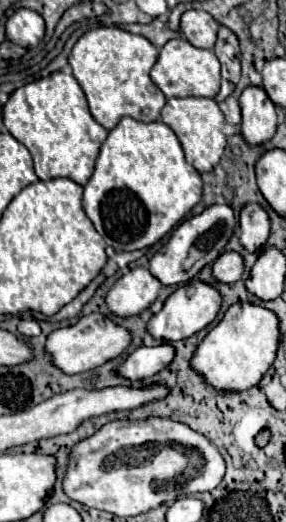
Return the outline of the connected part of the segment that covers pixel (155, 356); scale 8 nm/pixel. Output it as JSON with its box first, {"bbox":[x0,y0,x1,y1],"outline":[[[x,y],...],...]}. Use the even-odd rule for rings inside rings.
{"bbox":[115,343,175,381],"outline":[[[161,343],[157,347],[139,347],[129,357],[115,367],[115,373],[127,381],[143,381],[159,373],[171,359],[175,357],[175,349],[169,343]]]}

